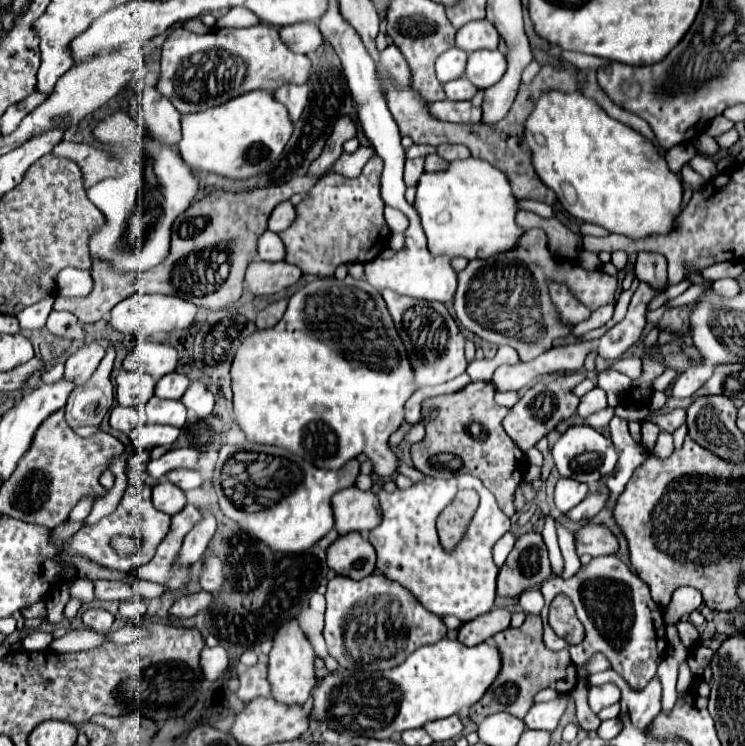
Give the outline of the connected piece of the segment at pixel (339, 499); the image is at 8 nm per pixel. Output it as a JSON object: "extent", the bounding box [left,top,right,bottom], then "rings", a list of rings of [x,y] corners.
{"extent":[332,487,382,535],"rings":[[[358,487],[338,491],[332,497],[332,509],[338,535],[352,531],[372,531],[382,521],[376,495],[372,491],[360,491]]]}

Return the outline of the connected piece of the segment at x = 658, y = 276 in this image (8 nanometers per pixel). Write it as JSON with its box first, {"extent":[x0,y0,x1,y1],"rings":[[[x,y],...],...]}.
{"extent":[634,251,666,291],"rings":[[[640,251],[634,269],[636,269],[636,277],[640,281],[646,281],[652,287],[658,287],[660,291],[664,289],[664,285],[666,285],[666,257],[662,253]]]}

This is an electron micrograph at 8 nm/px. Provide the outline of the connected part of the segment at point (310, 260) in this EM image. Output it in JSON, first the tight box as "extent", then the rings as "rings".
{"extent":[278,155,388,277],"rings":[[[372,155],[368,163],[364,165],[362,173],[354,179],[328,173],[324,175],[308,193],[308,197],[296,205],[296,219],[294,223],[278,233],[286,245],[286,263],[292,263],[302,269],[306,275],[318,275],[318,277],[332,277],[336,267],[342,263],[368,263],[376,259],[388,245],[388,225],[384,221],[384,203],[380,197],[380,171],[382,171],[382,159],[378,155]]]}

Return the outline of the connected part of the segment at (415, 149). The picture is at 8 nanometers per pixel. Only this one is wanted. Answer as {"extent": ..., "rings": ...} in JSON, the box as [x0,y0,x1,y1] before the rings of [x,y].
{"extent":[405,145,436,159],"rings":[[[416,145],[405,149],[405,156],[407,159],[413,159],[417,157],[427,157],[430,154],[434,154],[436,148],[430,145]]]}

